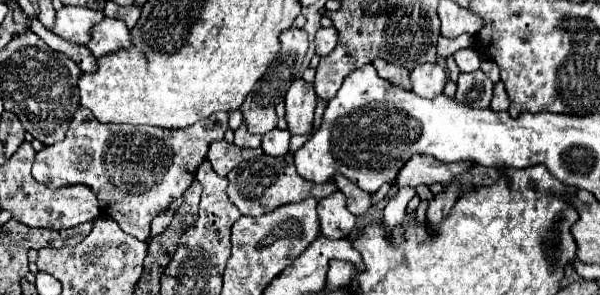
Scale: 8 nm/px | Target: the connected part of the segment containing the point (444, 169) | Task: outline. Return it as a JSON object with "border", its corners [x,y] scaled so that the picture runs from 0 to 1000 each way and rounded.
{"border":[[[688,525],[662,593],[665,634],[695,634],[695,627],[722,627],[735,620],[745,627],[758,614],[775,580],[785,580],[788,553],[735,553],[725,532],[702,532]]]}

